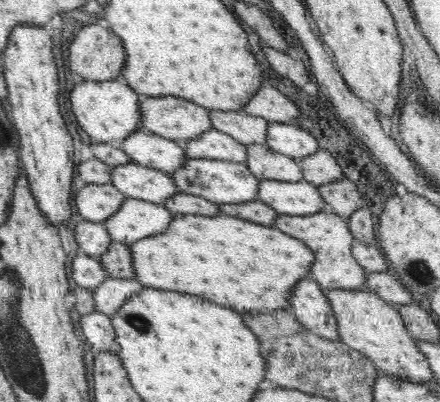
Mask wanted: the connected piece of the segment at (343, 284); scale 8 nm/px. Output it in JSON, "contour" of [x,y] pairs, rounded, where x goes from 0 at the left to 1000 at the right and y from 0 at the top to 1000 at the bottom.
{"contour":[[[745,520],[705,535],[632,532],[620,565],[680,595],[705,617],[716,647],[707,654],[700,689],[723,701],[732,721],[834,721],[834,672],[800,634],[798,614],[807,597],[777,537]]]}

